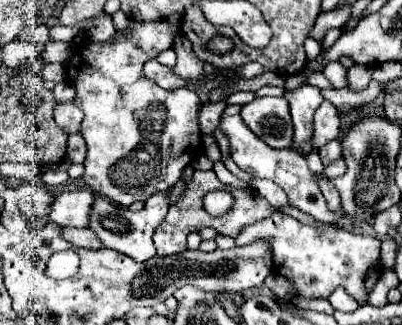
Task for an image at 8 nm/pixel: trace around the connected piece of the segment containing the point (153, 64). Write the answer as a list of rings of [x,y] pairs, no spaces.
[[[156,59],[149,60],[149,63],[145,65],[145,75],[167,91],[190,86],[190,83],[192,85],[191,81],[179,77],[173,73],[172,68],[161,65]]]

